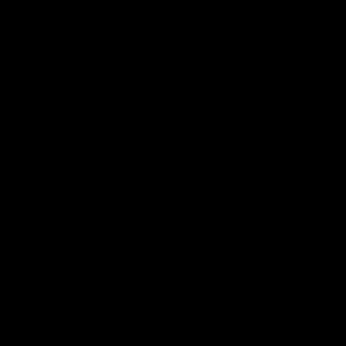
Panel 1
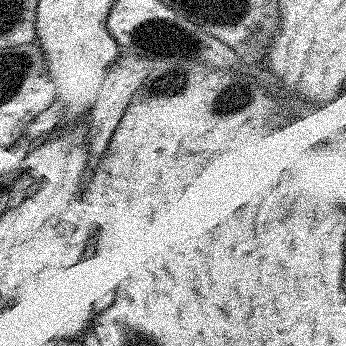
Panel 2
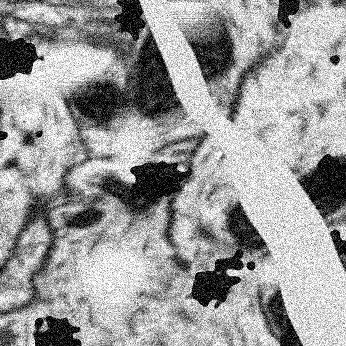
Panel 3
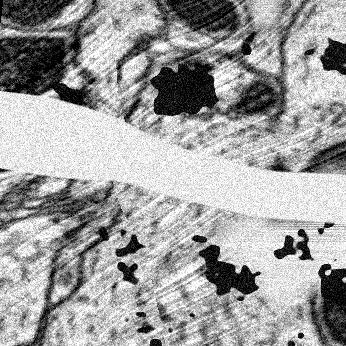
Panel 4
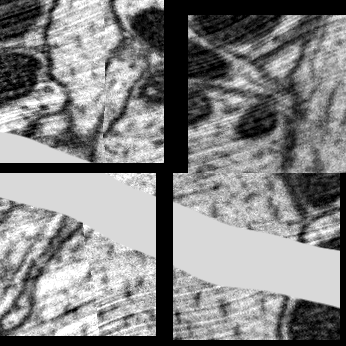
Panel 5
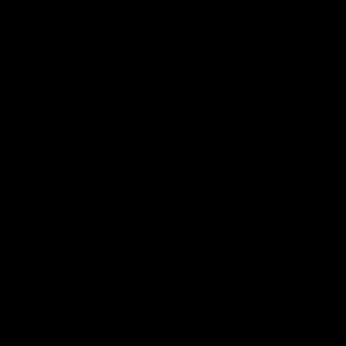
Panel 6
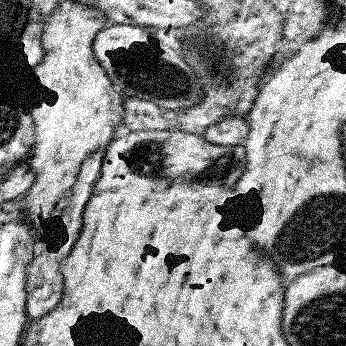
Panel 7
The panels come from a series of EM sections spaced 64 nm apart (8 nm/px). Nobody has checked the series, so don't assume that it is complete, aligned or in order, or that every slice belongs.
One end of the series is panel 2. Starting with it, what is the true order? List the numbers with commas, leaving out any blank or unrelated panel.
2, 5, 4, 7, 3

